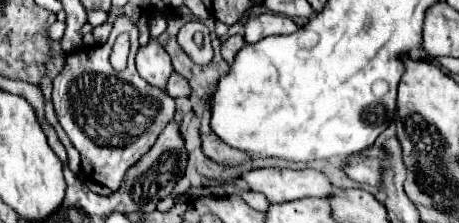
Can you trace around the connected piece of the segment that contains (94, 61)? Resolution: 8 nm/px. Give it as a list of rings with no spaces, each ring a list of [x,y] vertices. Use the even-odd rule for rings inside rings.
[[[119,16],[103,46],[83,46],[77,52],[65,54],[67,58],[63,70],[55,76],[53,84],[57,120],[81,156],[83,174],[113,192],[119,190],[127,168],[147,154],[147,150],[155,144],[155,138],[175,116],[173,98],[165,90],[145,82],[135,70],[135,54],[139,50],[137,38],[137,26],[127,16]],[[121,32],[131,34],[131,54],[127,68],[117,72],[109,64],[109,52]]]

